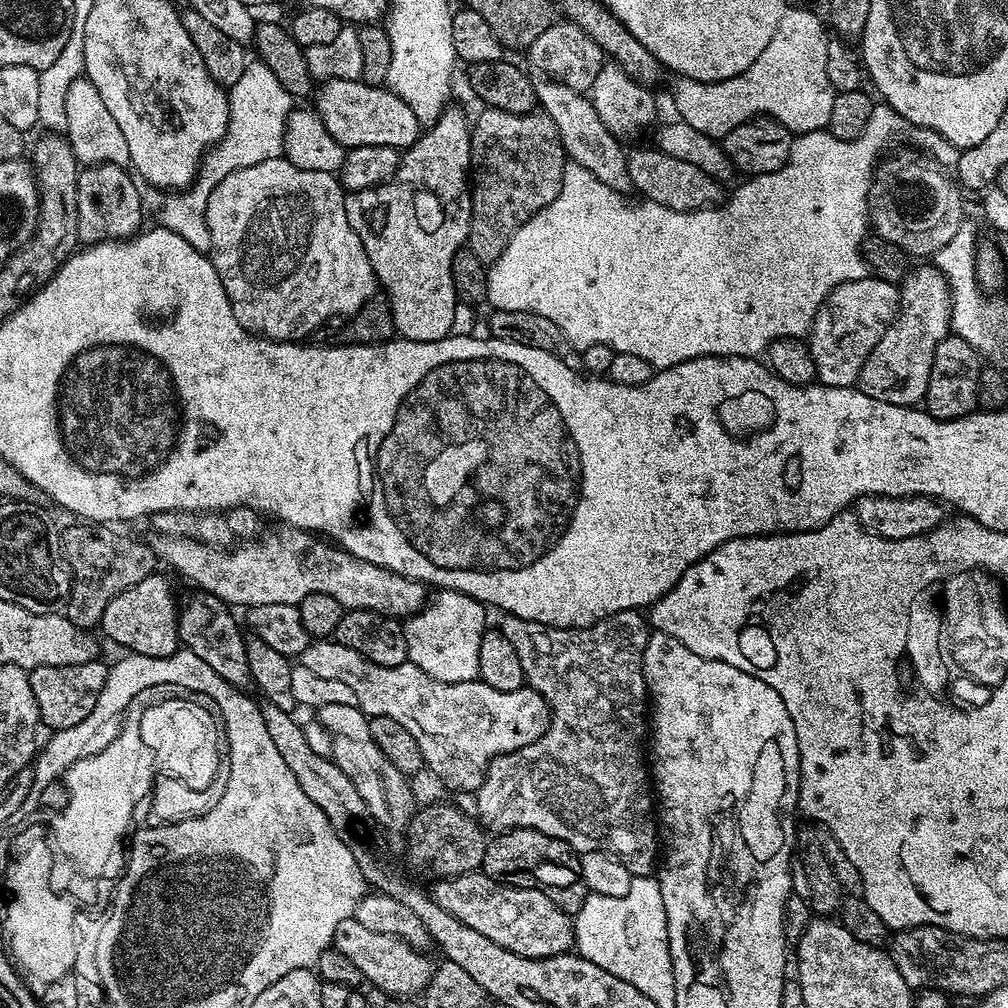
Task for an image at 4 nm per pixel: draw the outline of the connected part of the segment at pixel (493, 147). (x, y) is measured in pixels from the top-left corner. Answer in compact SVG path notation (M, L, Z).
M487 106L481 109L470 124L472 221L466 247L478 254L484 265L491 266L502 250L506 250L516 231L558 198L564 167L570 161L564 154L558 126L554 126L543 110L510 114Z

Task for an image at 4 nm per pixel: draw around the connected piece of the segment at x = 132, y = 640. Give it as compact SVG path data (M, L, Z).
M153 574L142 578L138 586L130 586L130 590L122 590L110 606L102 614L98 628L104 631L116 644L131 654L142 654L150 658L162 658L174 654L181 647L178 630L178 599L172 593L172 584L161 574Z

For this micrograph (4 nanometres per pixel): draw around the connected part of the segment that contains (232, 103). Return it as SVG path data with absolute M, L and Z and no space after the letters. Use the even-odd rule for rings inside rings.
M259 62L245 63L242 78L230 85L228 92L226 134L213 148L205 152L200 168L196 171L196 179L187 188L165 195L168 197L160 208L159 223L174 234L179 234L181 238L186 238L186 242L190 242L194 250L210 253L210 226L206 226L206 202L214 186L218 186L218 182L222 182L222 178L226 178L226 174L234 170L277 159L284 150L284 131L293 107L293 96L286 90L286 86L282 86L282 82L278 82L278 78L274 78L270 66Z

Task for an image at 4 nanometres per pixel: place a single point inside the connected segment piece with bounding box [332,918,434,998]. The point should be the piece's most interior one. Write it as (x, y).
(385, 961)

